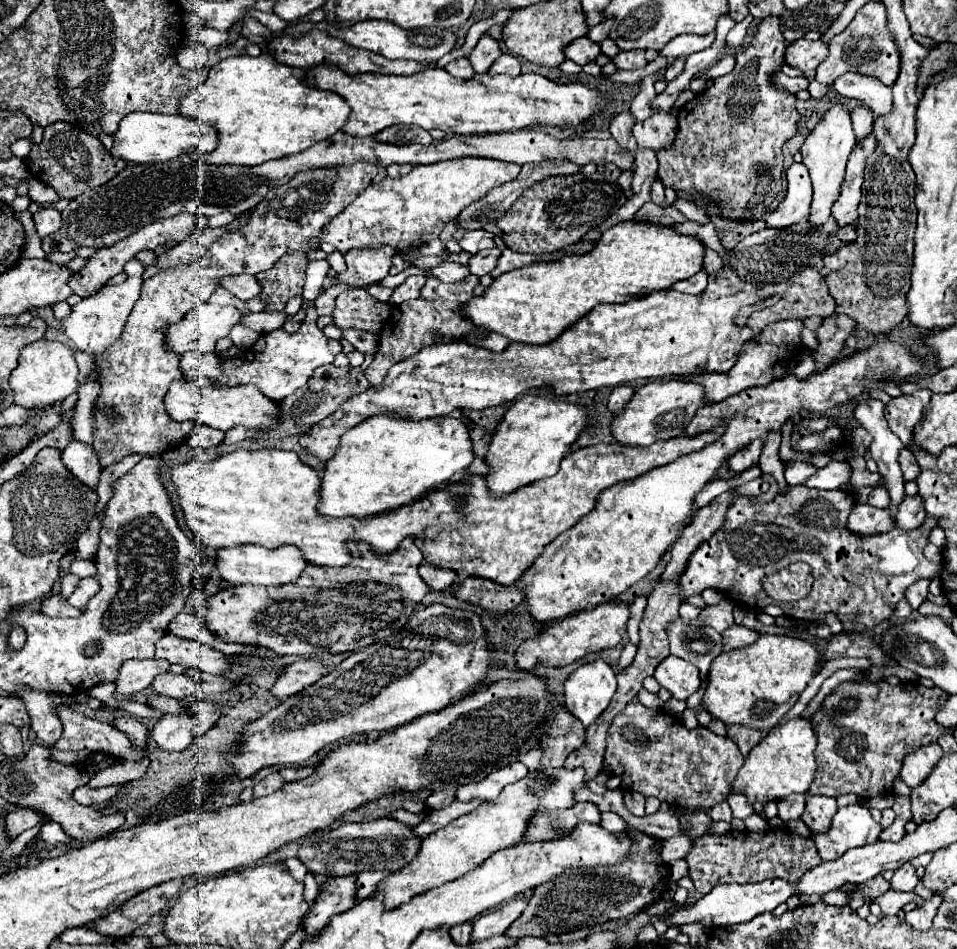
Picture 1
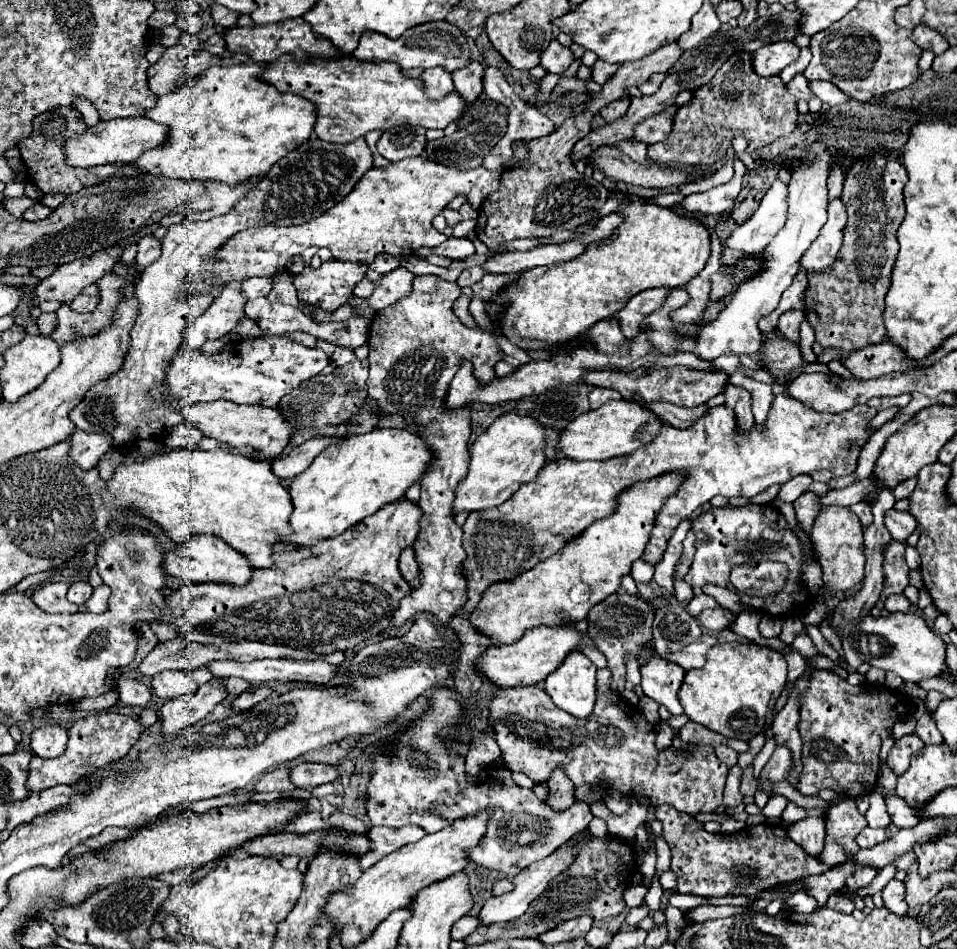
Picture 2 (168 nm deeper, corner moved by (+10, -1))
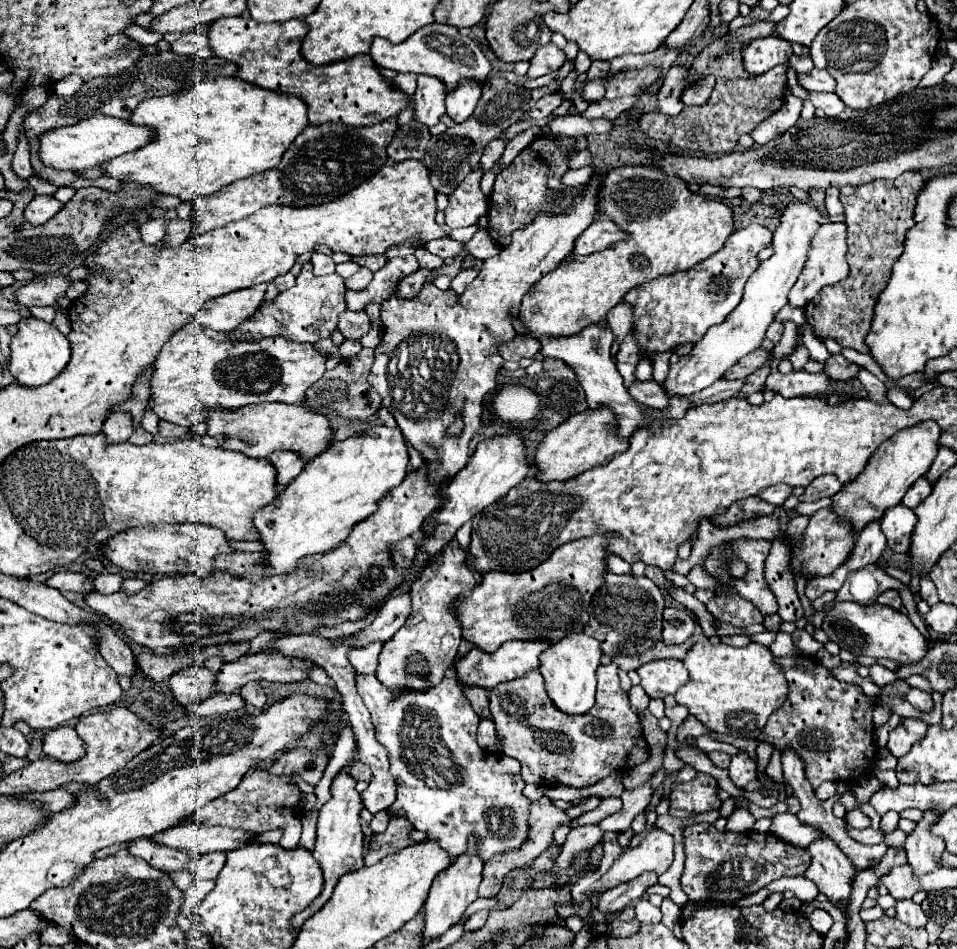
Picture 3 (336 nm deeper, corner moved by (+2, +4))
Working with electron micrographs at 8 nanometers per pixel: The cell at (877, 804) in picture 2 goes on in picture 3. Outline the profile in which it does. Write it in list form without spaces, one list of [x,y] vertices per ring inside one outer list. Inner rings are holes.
[[[888,811],[884,817],[882,817],[882,823],[880,823],[880,831],[882,833],[892,833],[898,829],[898,819],[900,815],[894,813],[894,811]]]

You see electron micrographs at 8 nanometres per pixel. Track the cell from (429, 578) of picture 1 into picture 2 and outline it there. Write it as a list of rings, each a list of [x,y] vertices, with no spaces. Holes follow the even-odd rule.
[[[406,548],[400,556],[400,574],[404,576],[406,582],[412,582],[420,576],[420,566],[416,562],[416,554],[414,548]]]

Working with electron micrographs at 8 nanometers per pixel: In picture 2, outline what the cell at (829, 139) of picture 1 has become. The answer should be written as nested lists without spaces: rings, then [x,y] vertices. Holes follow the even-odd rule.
[[[812,142],[806,148],[806,154],[796,162],[792,180],[790,180],[790,192],[788,192],[788,220],[786,226],[776,234],[776,238],[766,246],[764,250],[764,272],[754,276],[752,280],[740,284],[732,298],[728,300],[726,308],[720,312],[720,316],[714,322],[708,322],[700,334],[694,348],[694,354],[698,354],[702,360],[714,360],[722,354],[736,352],[736,354],[752,354],[758,352],[762,346],[762,332],[758,330],[758,320],[766,314],[770,314],[778,302],[782,292],[792,284],[798,268],[800,258],[820,232],[820,228],[826,222],[826,206],[828,206],[828,170],[830,170],[830,146],[822,142]]]

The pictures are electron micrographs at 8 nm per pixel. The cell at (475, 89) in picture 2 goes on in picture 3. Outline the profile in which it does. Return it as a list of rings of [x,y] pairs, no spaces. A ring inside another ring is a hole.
[[[462,81],[452,93],[446,95],[446,115],[454,123],[462,123],[468,119],[480,99],[482,87],[476,81]]]

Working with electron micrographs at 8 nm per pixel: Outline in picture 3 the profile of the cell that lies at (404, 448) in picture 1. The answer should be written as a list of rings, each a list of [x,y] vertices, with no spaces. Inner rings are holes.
[[[386,425],[374,427],[368,433],[362,435],[352,435],[346,441],[336,441],[330,445],[328,451],[322,455],[314,457],[302,473],[288,483],[288,487],[276,495],[276,499],[270,505],[264,505],[256,515],[252,515],[252,523],[260,535],[260,541],[264,545],[264,575],[286,575],[296,569],[298,559],[314,553],[326,553],[334,547],[338,547],[348,535],[350,529],[372,515],[376,511],[378,499],[382,499],[390,489],[402,483],[406,477],[406,467],[408,467],[408,445],[400,433],[400,429],[390,429]]]

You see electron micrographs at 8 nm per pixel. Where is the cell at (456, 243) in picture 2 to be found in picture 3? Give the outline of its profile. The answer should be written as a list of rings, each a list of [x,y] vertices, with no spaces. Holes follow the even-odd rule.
[[[442,237],[442,239],[434,239],[432,243],[426,243],[424,247],[432,255],[438,255],[442,259],[450,259],[450,257],[454,257],[462,249],[462,243],[450,239],[450,237]]]

